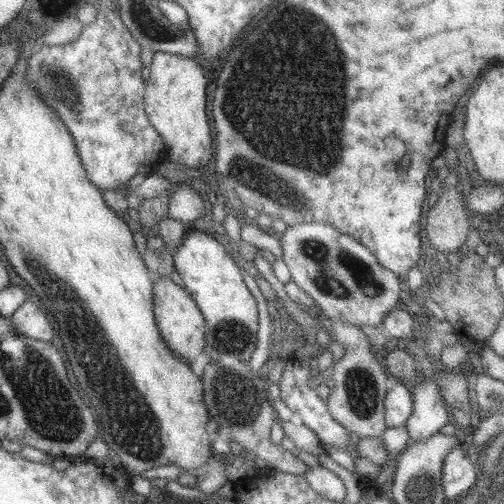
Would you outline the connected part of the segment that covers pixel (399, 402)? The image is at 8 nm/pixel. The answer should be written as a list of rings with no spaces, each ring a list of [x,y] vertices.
[[[397,383],[386,398],[386,423],[388,428],[402,427],[408,424],[414,415],[415,396],[406,385]]]

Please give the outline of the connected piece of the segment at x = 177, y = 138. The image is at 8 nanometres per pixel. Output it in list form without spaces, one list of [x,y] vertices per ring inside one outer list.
[[[166,52],[155,53],[146,88],[146,113],[166,140],[167,154],[173,162],[183,164],[193,174],[205,168],[213,158],[213,130],[207,112],[209,78],[197,60],[200,59]]]

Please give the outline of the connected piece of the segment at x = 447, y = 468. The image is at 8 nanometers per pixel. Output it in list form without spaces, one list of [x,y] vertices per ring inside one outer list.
[[[457,446],[447,454],[443,466],[443,486],[448,498],[460,498],[461,494],[468,493],[478,483],[477,468],[465,451],[463,446]]]

